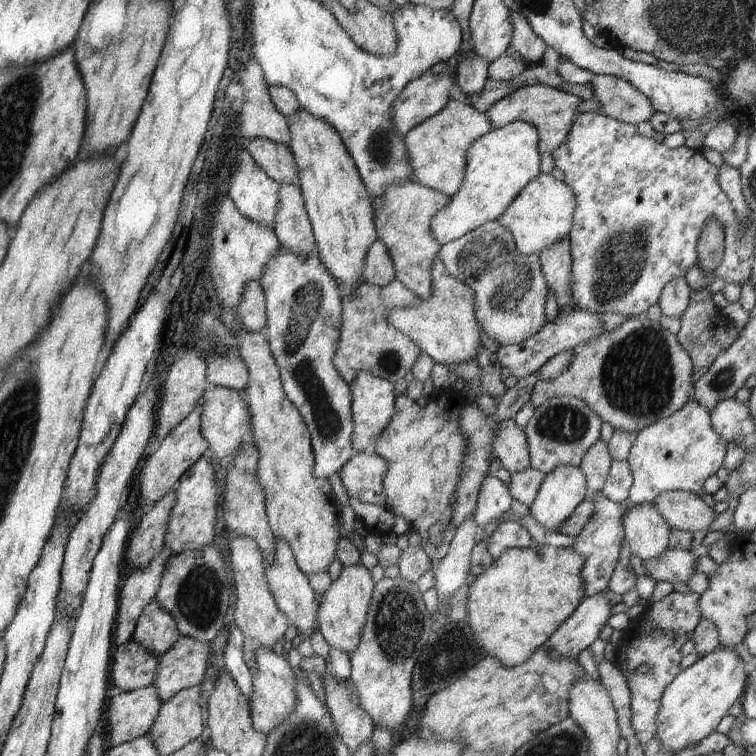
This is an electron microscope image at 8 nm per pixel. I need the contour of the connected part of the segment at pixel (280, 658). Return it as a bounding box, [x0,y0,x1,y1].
[248,647,297,738]

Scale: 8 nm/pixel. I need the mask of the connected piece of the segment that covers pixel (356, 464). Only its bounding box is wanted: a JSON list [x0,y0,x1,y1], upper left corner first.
[337,451,388,505]

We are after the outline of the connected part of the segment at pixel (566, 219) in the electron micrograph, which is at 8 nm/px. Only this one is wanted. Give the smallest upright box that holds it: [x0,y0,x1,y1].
[498,172,575,255]

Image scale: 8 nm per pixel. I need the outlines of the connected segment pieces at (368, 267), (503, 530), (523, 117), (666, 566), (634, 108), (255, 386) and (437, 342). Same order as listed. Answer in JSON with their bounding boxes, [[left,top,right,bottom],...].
[[362,239,395,287],[487,520,535,559],[486,85,584,153],[642,549,696,582],[589,75,655,125],[236,329,342,575],[385,257,482,365]]

